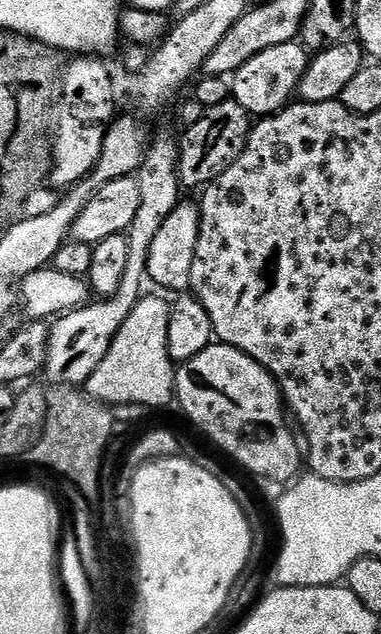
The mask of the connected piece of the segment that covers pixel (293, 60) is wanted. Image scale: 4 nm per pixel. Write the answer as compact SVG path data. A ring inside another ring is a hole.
M297 40L267 48L267 52L259 52L259 56L251 56L251 60L247 60L247 64L243 64L232 75L232 101L237 102L250 116L278 114L294 101L301 77L307 72L310 61L310 51Z

